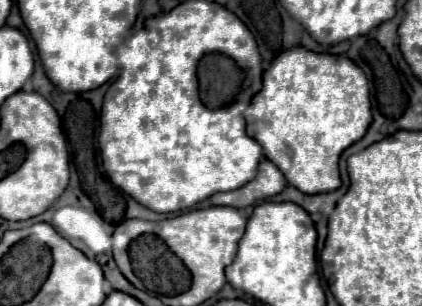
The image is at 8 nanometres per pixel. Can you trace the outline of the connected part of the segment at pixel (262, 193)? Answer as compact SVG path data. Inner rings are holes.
M263 159L259 163L259 173L253 181L249 181L241 189L215 193L215 195L209 197L209 203L211 205L229 205L229 207L235 207L235 209L245 209L249 205L255 205L257 201L263 201L265 197L281 193L285 185L287 185L287 181L285 181L283 173L269 159Z

